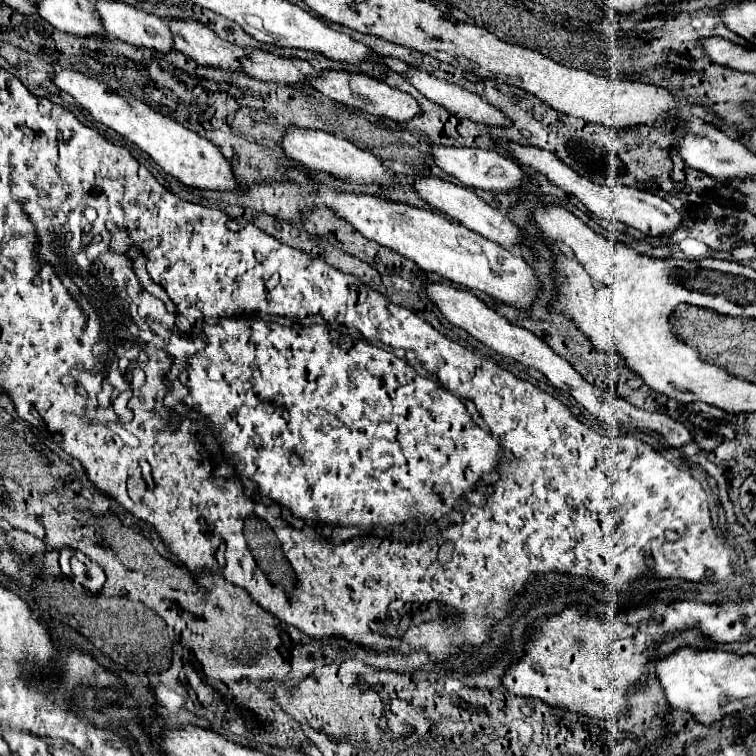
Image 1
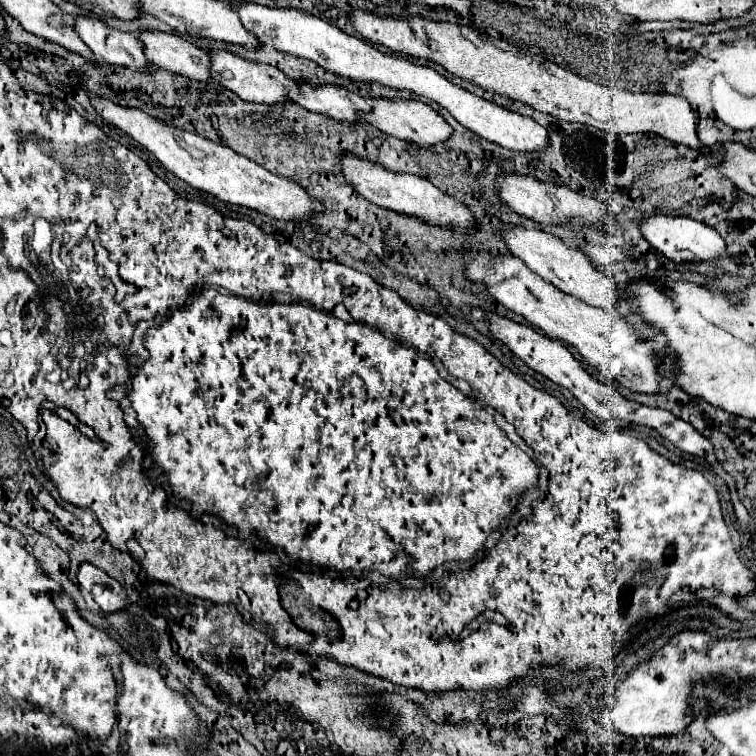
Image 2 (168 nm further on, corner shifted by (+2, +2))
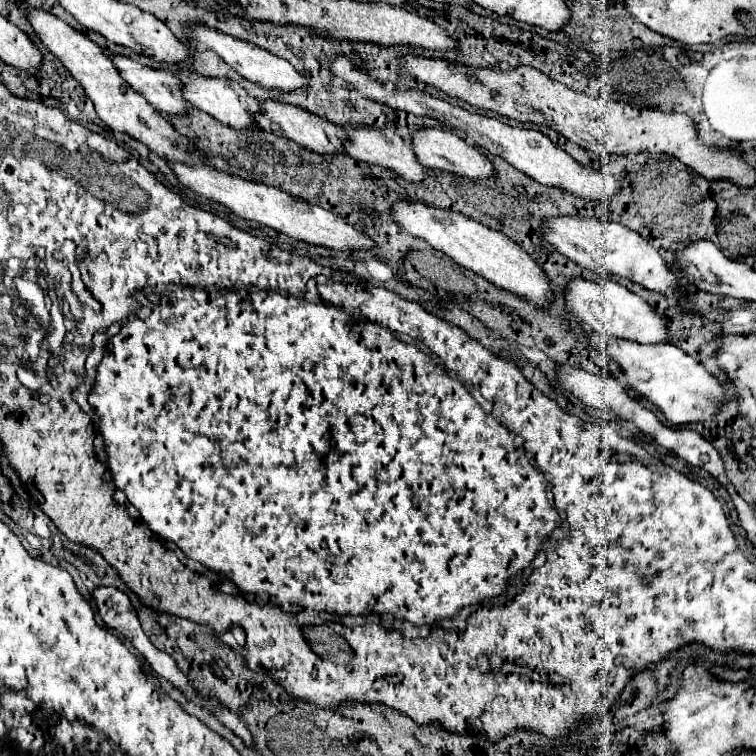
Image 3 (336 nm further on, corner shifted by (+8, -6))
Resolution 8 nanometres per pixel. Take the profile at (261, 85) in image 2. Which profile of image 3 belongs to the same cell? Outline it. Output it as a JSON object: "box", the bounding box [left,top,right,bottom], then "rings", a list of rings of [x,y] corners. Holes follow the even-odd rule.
{"box":[254,99,344,153],"rings":[[[264,99],[260,101],[260,111],[254,115],[254,121],[264,129],[270,131],[274,135],[282,135],[288,137],[312,151],[320,151],[320,153],[336,153],[336,151],[344,151],[342,147],[342,139],[344,139],[344,129],[330,123],[324,117],[316,117],[314,113],[300,109],[296,105],[288,105],[288,103],[278,103],[272,99]]]}

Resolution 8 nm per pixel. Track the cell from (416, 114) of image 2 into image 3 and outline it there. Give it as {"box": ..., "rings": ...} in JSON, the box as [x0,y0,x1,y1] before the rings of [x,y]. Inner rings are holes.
{"box":[410,127,492,179],"rings":[[[418,127],[410,139],[410,147],[418,163],[424,165],[426,169],[436,167],[436,169],[444,169],[450,173],[458,173],[462,177],[470,177],[470,179],[484,179],[492,175],[492,163],[482,153],[478,153],[468,141],[460,139],[458,135],[442,127]]]}

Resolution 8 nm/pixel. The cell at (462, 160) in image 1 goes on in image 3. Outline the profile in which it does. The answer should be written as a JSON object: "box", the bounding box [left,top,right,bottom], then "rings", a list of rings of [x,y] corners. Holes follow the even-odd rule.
{"box":[540,215,678,297],"rings":[[[556,215],[544,217],[540,237],[548,241],[558,253],[576,261],[578,265],[592,269],[604,277],[626,277],[644,289],[664,293],[674,297],[674,287],[678,287],[674,271],[666,265],[660,253],[636,231],[614,223],[614,221],[600,221],[596,217],[580,217],[580,215]]]}

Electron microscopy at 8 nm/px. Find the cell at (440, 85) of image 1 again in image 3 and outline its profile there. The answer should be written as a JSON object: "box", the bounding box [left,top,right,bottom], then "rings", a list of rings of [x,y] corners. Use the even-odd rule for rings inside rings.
{"box":[328,53,620,211],"rings":[[[344,53],[330,57],[328,59],[328,69],[330,69],[330,73],[332,73],[334,79],[344,81],[350,89],[358,91],[362,97],[368,97],[368,99],[378,101],[382,105],[388,105],[392,109],[402,109],[402,111],[408,111],[408,113],[414,113],[414,115],[434,117],[434,119],[442,121],[446,127],[464,133],[470,141],[474,141],[476,145],[480,145],[484,151],[502,157],[504,161],[508,161],[512,167],[520,169],[522,173],[526,173],[534,181],[538,181],[542,185],[566,189],[570,193],[576,193],[578,197],[600,201],[604,205],[604,211],[610,207],[612,197],[620,189],[618,181],[610,173],[600,173],[600,171],[592,171],[592,169],[586,169],[586,167],[578,165],[576,161],[572,161],[572,157],[568,157],[568,153],[564,153],[560,147],[556,147],[546,135],[542,135],[536,129],[510,127],[510,125],[502,123],[500,119],[486,117],[486,115],[480,115],[480,113],[470,113],[470,111],[466,111],[466,109],[462,109],[458,105],[452,105],[448,101],[432,97],[426,91],[418,91],[418,89],[388,91],[386,85],[380,83],[378,79],[374,79],[368,69],[360,69],[358,65],[354,65],[352,57],[348,57]]]}

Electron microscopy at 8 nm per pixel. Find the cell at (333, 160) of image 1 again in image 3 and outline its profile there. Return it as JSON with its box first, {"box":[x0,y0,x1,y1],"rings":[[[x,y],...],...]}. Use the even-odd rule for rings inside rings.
{"box":[390,199,550,307],"rings":[[[396,199],[390,205],[390,215],[392,215],[392,221],[400,225],[404,231],[428,241],[434,249],[454,259],[460,267],[466,267],[482,275],[490,283],[502,289],[508,289],[532,303],[538,303],[542,307],[548,305],[550,287],[542,269],[520,245],[516,245],[512,239],[508,239],[500,231],[494,231],[474,221],[472,217],[466,217],[464,213],[458,213],[452,209],[438,209],[424,201],[412,201],[412,199]]]}

